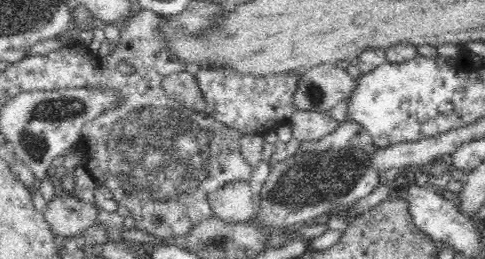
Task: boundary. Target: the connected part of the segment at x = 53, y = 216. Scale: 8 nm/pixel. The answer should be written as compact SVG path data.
M57 190L43 212L45 220L60 240L78 236L90 229L97 222L96 215L97 210L92 203L77 196L64 195L61 190Z

